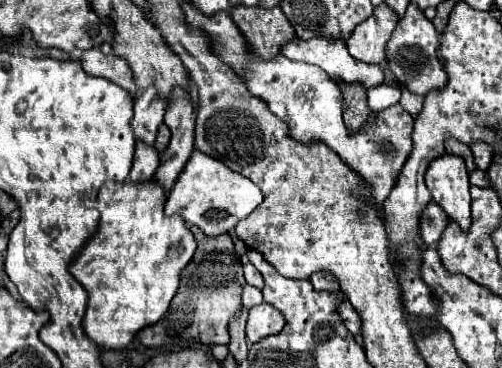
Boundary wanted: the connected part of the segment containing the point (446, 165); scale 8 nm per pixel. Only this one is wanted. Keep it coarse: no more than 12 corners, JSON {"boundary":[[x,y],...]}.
{"boundary":[[442,155],[426,185],[446,215],[470,229],[470,179],[462,157]]}

